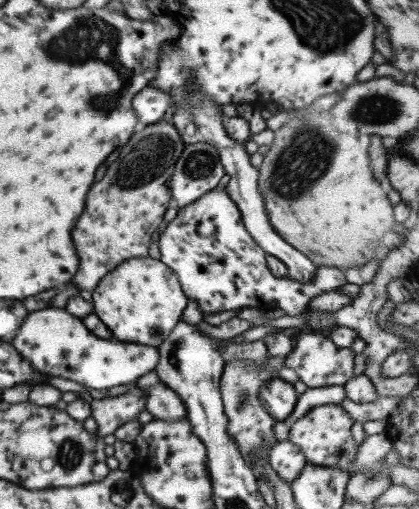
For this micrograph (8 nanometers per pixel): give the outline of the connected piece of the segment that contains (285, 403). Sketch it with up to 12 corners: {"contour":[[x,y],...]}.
{"contour":[[277,376],[260,386],[262,407],[277,421],[292,412],[297,394]]}

